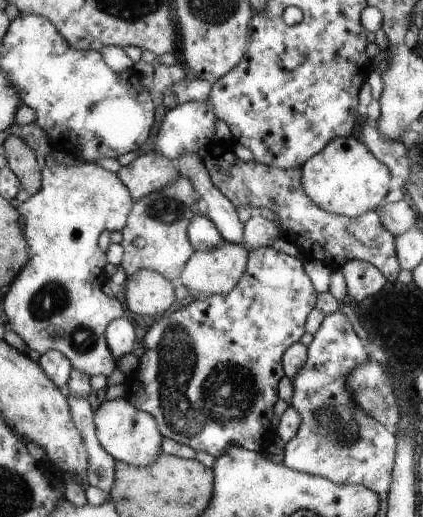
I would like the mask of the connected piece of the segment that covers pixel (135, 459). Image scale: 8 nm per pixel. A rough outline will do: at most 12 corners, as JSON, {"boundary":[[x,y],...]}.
{"boundary":[[127,398],[94,412],[103,450],[144,467],[164,436],[151,413]]}

